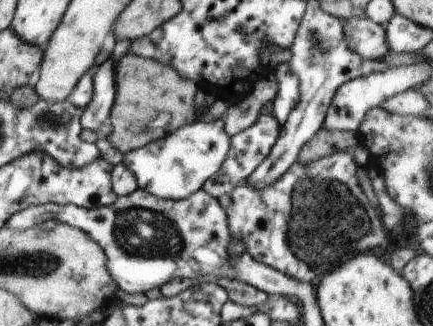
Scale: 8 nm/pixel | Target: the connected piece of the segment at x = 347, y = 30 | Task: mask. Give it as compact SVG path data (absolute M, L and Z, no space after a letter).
M355 17L343 21L343 37L347 43L347 49L363 57L363 61L373 61L375 57L381 57L389 53L385 43L385 27L379 23L373 23L371 19Z

